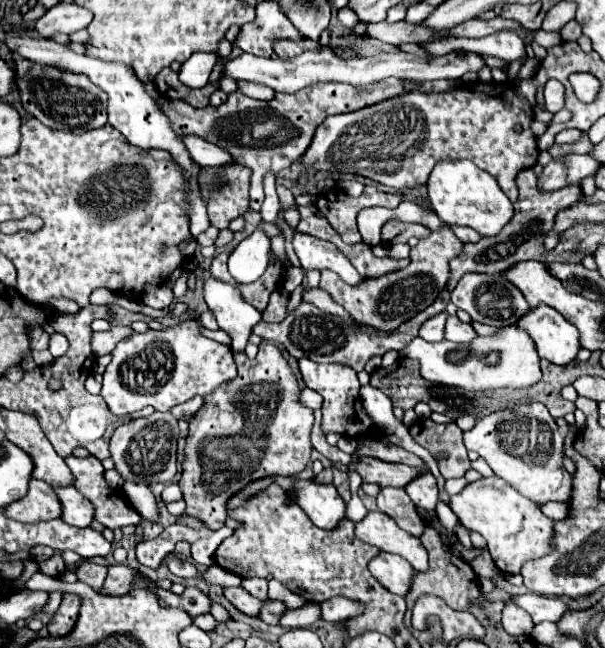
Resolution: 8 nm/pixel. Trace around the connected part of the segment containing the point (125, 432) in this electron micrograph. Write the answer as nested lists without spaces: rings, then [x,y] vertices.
[[[156,411],[150,417],[124,423],[114,431],[110,439],[110,459],[114,461],[114,469],[122,475],[124,481],[148,483],[150,487],[154,487],[156,483],[170,483],[178,471],[176,441],[178,441],[178,419],[174,419],[170,413]]]

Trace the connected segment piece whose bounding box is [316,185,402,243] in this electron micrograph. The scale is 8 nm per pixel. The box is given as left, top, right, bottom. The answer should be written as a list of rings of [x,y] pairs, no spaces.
[[[368,185],[364,187],[360,197],[356,198],[349,196],[343,191],[341,192],[341,189],[331,189],[320,194],[318,201],[316,201],[316,207],[318,207],[320,213],[332,223],[332,227],[340,233],[340,237],[342,237],[346,243],[360,243],[362,237],[360,237],[360,231],[358,231],[358,227],[356,227],[356,215],[358,215],[362,209],[366,209],[366,207],[376,207],[376,205],[394,209],[394,207],[398,207],[400,201],[402,201],[402,199],[400,199],[396,193],[384,193],[384,191],[378,191],[378,188]]]

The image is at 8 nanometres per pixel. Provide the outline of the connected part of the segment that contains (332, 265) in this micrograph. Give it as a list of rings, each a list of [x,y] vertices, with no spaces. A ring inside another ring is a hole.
[[[294,231],[292,247],[300,259],[300,265],[306,271],[308,269],[318,269],[318,271],[330,269],[338,273],[348,285],[356,285],[362,281],[362,277],[352,267],[352,263],[348,263],[348,259],[340,255],[340,251],[336,251],[336,247],[328,241],[312,239],[312,235],[300,235],[298,231]]]

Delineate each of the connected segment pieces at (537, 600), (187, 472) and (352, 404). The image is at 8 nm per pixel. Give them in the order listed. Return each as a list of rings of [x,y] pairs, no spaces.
[[[524,593],[524,595],[512,595],[508,603],[514,603],[518,607],[522,607],[524,611],[530,613],[534,623],[540,621],[558,621],[562,617],[562,613],[566,611],[566,605],[562,599],[552,599],[552,597],[542,597],[536,593]]]
[[[262,341],[254,359],[248,359],[244,353],[236,353],[234,361],[238,365],[238,377],[220,385],[220,389],[208,395],[204,399],[204,409],[190,419],[186,461],[182,465],[182,479],[178,481],[186,501],[186,515],[202,519],[208,529],[220,529],[224,525],[226,501],[248,481],[268,475],[296,475],[306,467],[312,451],[312,409],[298,403],[300,385],[280,349],[268,341]]]
[[[306,357],[298,361],[298,367],[300,367],[300,373],[302,373],[306,387],[318,391],[324,399],[324,403],[322,403],[322,431],[324,433],[338,431],[338,433],[348,435],[348,437],[376,433],[376,425],[366,415],[366,411],[360,403],[358,377],[356,377],[356,371],[352,371],[352,367],[342,365],[342,363],[316,363],[316,361],[310,361]]]

